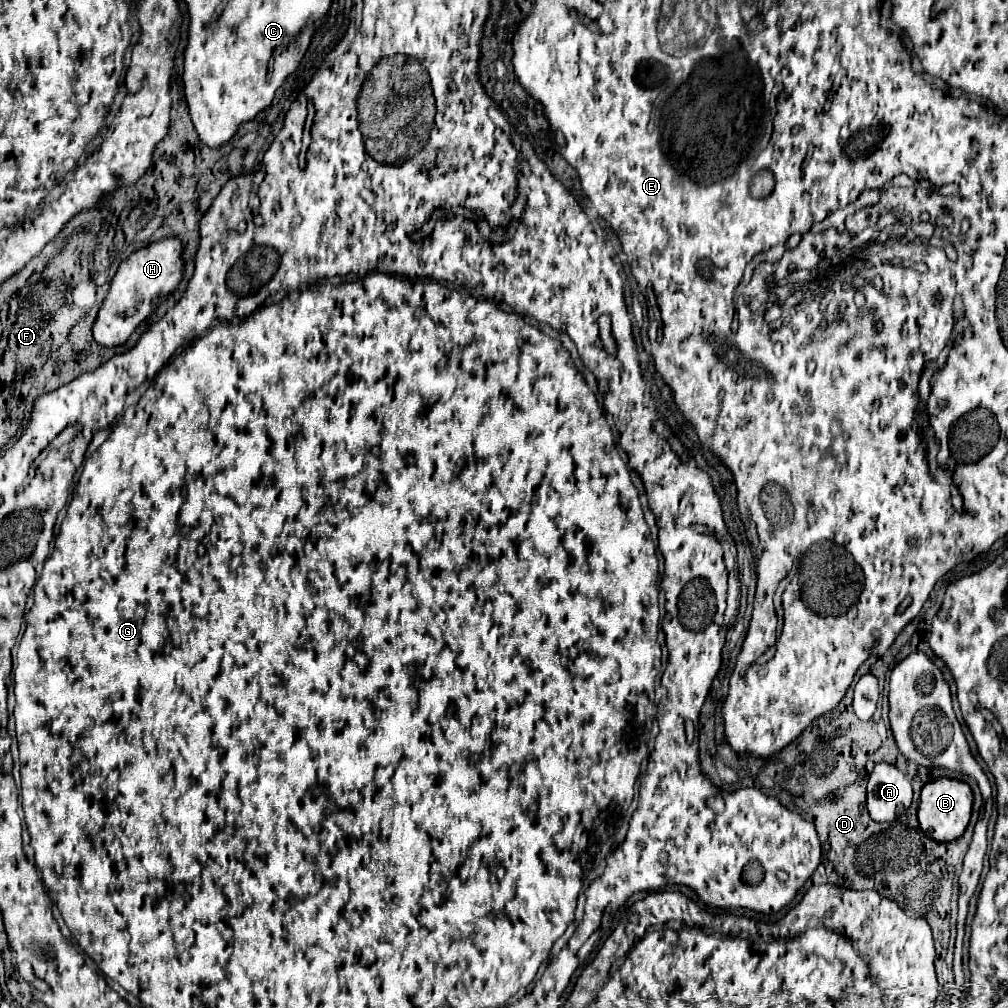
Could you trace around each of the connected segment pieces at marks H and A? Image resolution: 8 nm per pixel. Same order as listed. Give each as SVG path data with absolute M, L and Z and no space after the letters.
M169 236L159 242L153 242L145 248L133 252L125 262L121 262L109 294L97 314L93 324L93 338L101 346L123 344L131 332L161 304L167 296L179 286L183 278L183 242L179 236Z
M877 764L867 782L867 810L875 822L891 822L911 806L911 782L891 764Z

